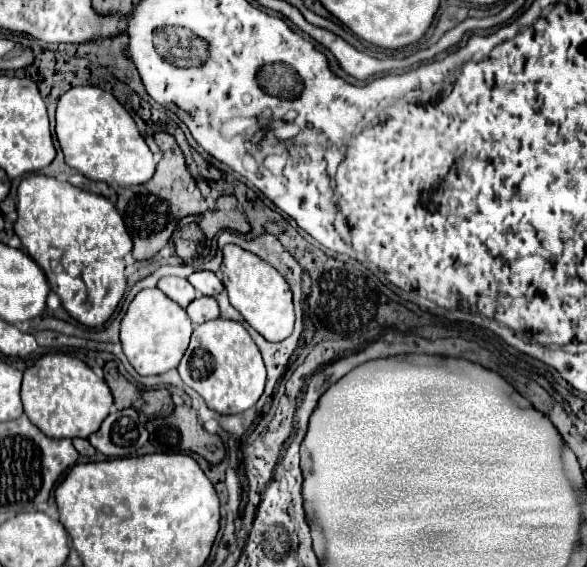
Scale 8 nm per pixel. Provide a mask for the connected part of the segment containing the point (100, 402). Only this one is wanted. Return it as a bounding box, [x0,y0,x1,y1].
[21,354,113,438]

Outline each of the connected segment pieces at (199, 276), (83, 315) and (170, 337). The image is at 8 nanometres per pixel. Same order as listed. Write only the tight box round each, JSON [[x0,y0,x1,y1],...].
[[189,270,223,296],[15,174,131,326],[121,288,193,376]]

